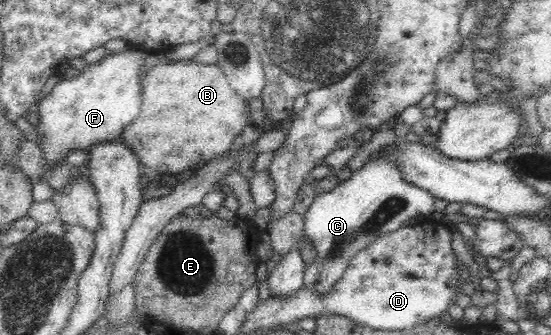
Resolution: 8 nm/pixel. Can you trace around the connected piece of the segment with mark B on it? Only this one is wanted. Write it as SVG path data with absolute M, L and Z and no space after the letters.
M162 60L159 65L154 66L152 69L148 70L145 77L140 79L142 82L142 99L140 103L140 111L136 116L136 119L133 119L130 124L125 125L122 130L121 136L124 140L124 144L138 156L138 161L141 164L144 164L153 169L154 172L160 174L170 174L174 175L176 173L186 171L186 169L197 168L203 166L209 159L212 159L214 156L223 154L224 152L229 151L232 141L236 139L237 135L240 135L240 132L246 124L250 123L250 115L248 103L244 102L238 94L232 89L232 86L227 81L225 73L222 71L222 68L215 65L202 65L202 63L195 63L192 60L189 61L176 61L169 62Z

